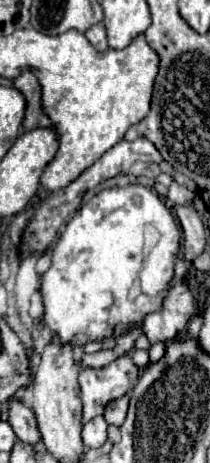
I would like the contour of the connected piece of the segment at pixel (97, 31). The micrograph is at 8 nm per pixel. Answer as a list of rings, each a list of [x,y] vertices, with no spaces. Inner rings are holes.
[[[96,24],[92,26],[86,34],[88,42],[98,50],[98,52],[106,52],[108,50],[108,42],[106,42],[106,30],[104,30],[104,24]]]

